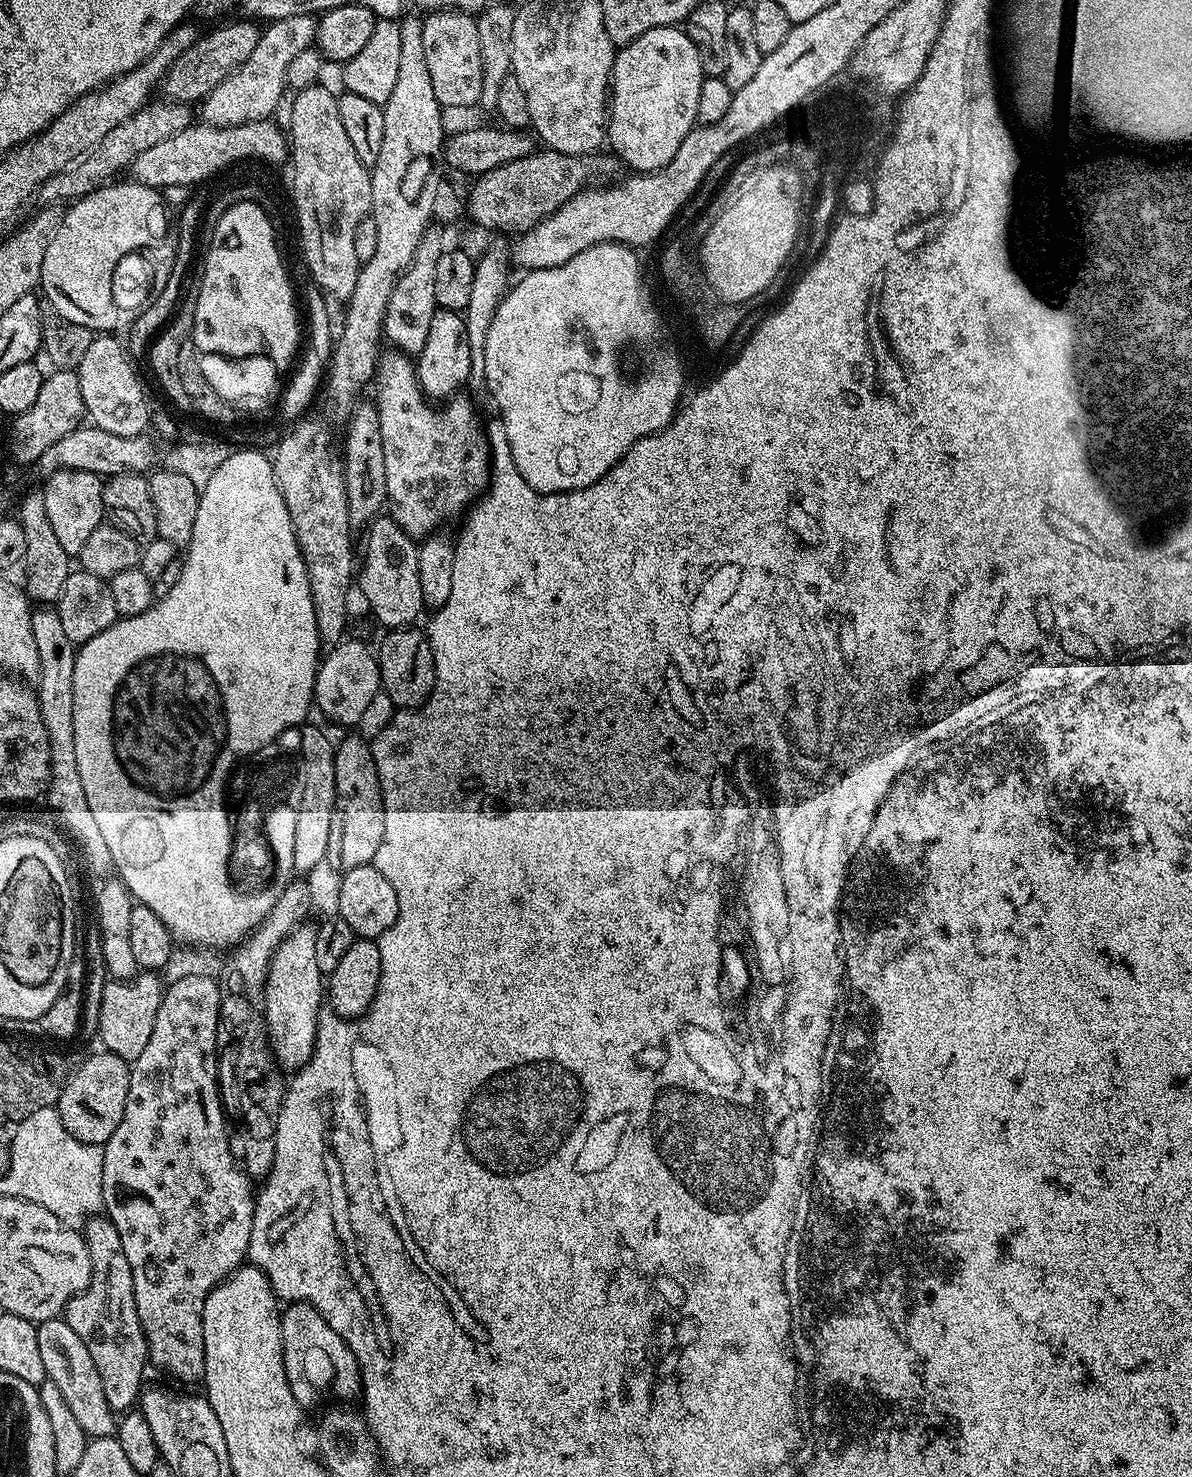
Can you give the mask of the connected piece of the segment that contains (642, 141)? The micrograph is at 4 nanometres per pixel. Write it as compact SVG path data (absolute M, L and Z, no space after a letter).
M673 26L670 28L646 30L646 34L634 38L634 42L623 45L623 47L617 51L610 81L610 111L608 113L608 122L606 125L606 140L609 145L612 143L613 149L611 148L611 151L615 153L623 163L625 160L625 162L632 167L632 170L635 170L640 174L659 172L660 169L665 168L665 166L674 158L674 154L678 154L678 146L682 146L686 134L690 134L693 128L697 127L696 115L698 114L698 94L702 90L704 77L702 62L698 62L698 50L694 50L694 42L690 42L690 38L684 32L683 27Z

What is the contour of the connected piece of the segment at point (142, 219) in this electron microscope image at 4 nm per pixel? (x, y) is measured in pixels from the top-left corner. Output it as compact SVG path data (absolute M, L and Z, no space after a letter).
M135 178L127 179L105 182L75 201L69 207L72 209L64 212L64 221L58 226L58 234L54 234L54 242L50 242L46 249L46 258L42 258L38 288L43 299L52 303L49 304L51 311L57 312L70 322L78 322L78 326L86 326L93 334L107 333L116 324L118 311L111 294L111 274L114 273L114 266L131 252L146 249L144 247L147 244L162 239L168 232L170 208L164 201L161 189L142 184Z

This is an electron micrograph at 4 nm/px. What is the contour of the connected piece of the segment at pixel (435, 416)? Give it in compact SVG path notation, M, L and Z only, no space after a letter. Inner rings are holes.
M388 350L380 356L374 388L375 384L374 403L386 457L387 511L407 536L433 535L447 520L463 517L487 489L492 457L487 435L482 434L482 420L480 424L471 395L457 394L440 407L429 403L420 389L416 364L403 352Z

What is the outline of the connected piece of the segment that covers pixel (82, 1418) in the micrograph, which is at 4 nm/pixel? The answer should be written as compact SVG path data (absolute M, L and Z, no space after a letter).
M63 1318L44 1320L36 1325L36 1333L45 1377L50 1382L54 1382L58 1390L62 1390L62 1398L66 1398L70 1411L82 1425L84 1433L90 1438L115 1437L118 1416L113 1412L110 1402L106 1402L106 1394L102 1391L102 1377L98 1375L98 1366L94 1366L94 1358L90 1358L90 1350L86 1350L82 1338L74 1334L74 1329Z

